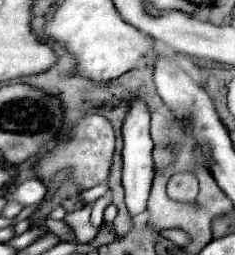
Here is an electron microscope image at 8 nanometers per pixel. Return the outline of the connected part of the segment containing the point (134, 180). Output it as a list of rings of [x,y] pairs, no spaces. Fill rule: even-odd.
[[[145,101],[131,103],[131,109],[127,113],[127,119],[123,123],[123,187],[125,187],[125,205],[129,209],[129,215],[135,217],[147,209],[149,189],[153,181],[153,141],[149,135],[149,119],[151,113],[145,105]]]

